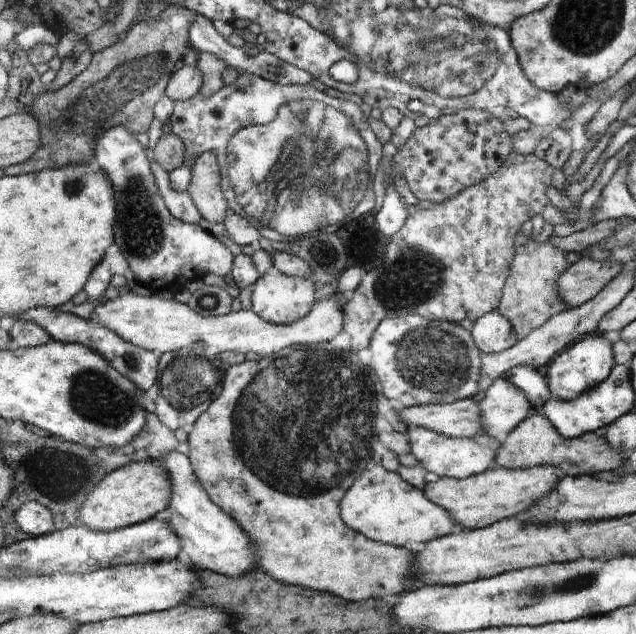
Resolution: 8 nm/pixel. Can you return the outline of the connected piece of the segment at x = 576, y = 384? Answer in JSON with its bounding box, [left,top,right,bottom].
[543,336,616,400]

